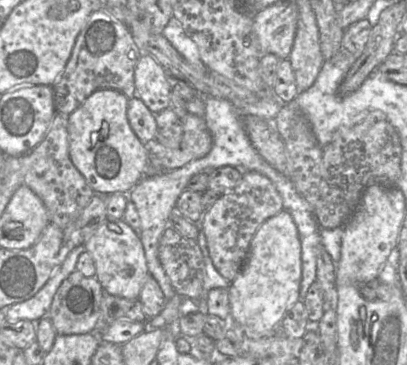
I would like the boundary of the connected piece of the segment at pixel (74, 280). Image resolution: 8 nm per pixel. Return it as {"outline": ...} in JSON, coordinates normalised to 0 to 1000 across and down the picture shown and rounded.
{"outline":[[[199,745],[174,748],[140,792],[115,868],[147,918],[229,912],[246,866],[256,795],[233,759],[209,759]]]}

